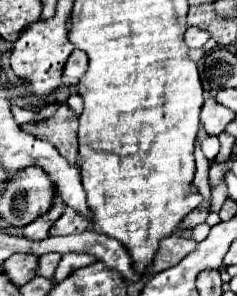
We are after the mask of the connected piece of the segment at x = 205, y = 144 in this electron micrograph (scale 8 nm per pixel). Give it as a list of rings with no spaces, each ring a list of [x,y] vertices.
[[[206,137],[206,139],[202,141],[202,151],[204,151],[204,155],[206,155],[208,161],[216,159],[216,155],[218,155],[218,151],[220,151],[220,141],[218,141],[218,137]]]

